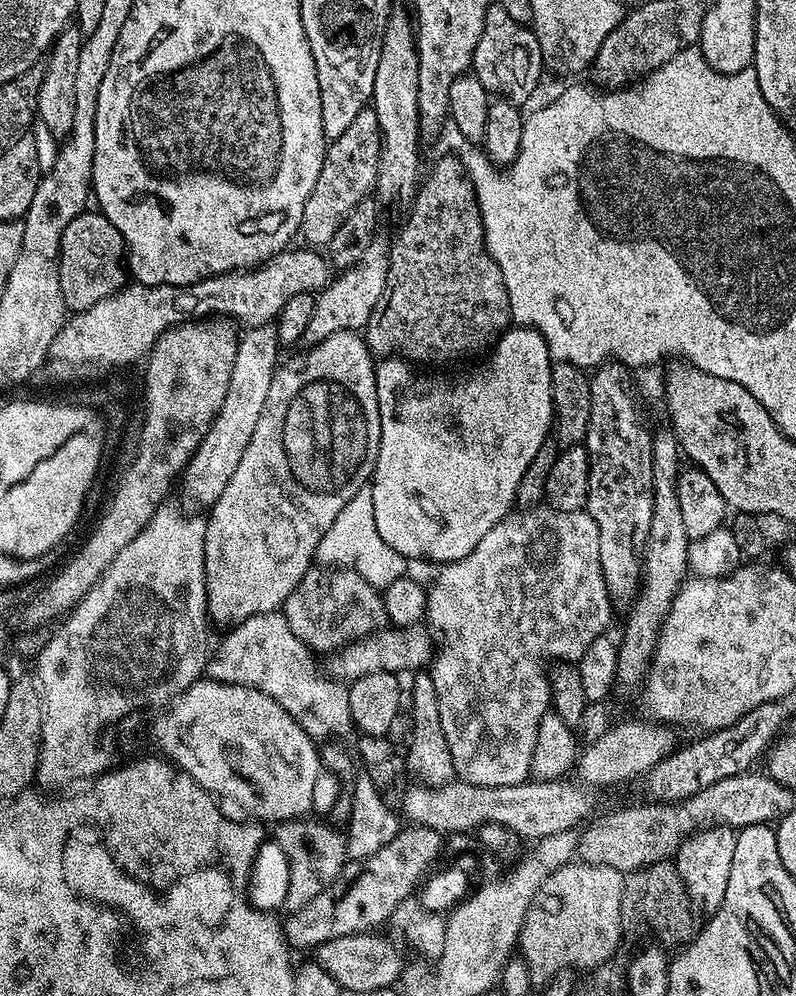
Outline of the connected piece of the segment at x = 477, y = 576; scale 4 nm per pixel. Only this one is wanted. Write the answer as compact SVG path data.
M551 506L522 508L508 513L499 520L466 554L466 558L455 560L439 569L432 588L427 589L428 610L426 624L433 633L438 634L438 651L433 655L430 665L430 675L434 682L434 694L438 694L438 714L442 714L442 734L446 734L446 746L450 746L450 758L454 758L456 776L463 783L474 786L514 786L523 784L529 779L534 758L534 742L538 738L538 726L542 722L542 714L550 711L552 702L552 685L549 673L544 672L544 660L551 662L578 662L582 654L592 644L601 639L600 636L608 628L612 620L614 605L606 590L606 578L602 574L602 562L598 558L598 526L594 518L586 510L578 512L563 512Z

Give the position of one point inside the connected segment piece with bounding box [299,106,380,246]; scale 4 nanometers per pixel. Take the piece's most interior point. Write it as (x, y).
(349, 171)

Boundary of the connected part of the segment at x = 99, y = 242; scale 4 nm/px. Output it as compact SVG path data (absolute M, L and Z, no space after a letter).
M99 210L80 212L62 230L58 257L58 278L65 309L75 314L90 310L102 298L113 296L126 284L126 249L122 234Z

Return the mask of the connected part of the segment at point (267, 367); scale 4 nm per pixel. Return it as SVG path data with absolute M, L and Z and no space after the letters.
M272 322L260 328L244 328L237 339L234 370L230 372L230 390L226 390L226 402L222 402L222 410L218 410L214 422L178 480L179 503L189 513L196 514L201 510L211 509L212 504L222 498L226 482L230 482L246 446L250 446L254 429L258 427L258 418L262 414L262 406L266 406L270 382L281 359L280 351L282 345L276 337L275 323Z

